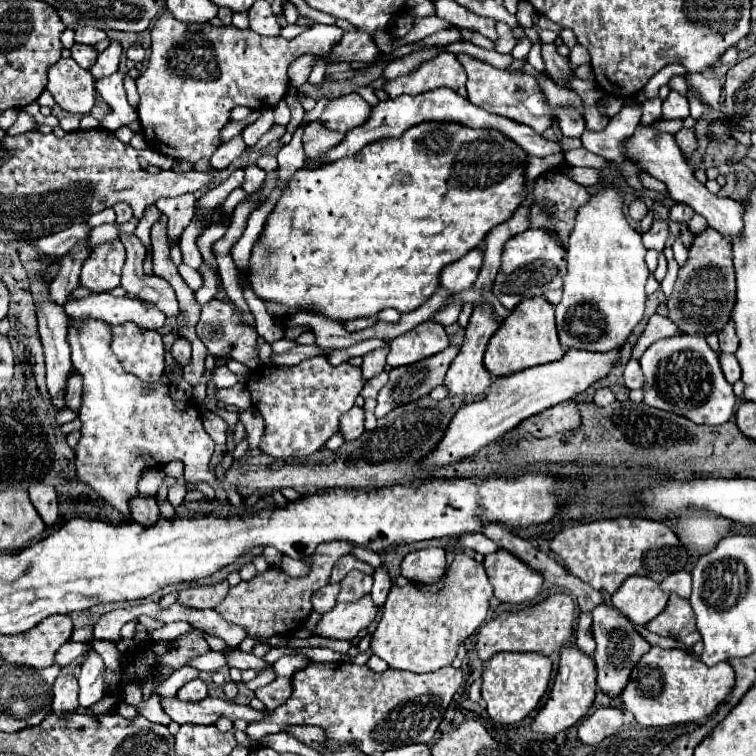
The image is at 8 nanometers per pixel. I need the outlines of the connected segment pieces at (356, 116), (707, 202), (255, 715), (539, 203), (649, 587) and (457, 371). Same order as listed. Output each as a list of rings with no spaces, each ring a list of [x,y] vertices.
[[[348,94],[338,100],[330,100],[322,112],[322,126],[346,134],[348,130],[362,126],[370,116],[370,104],[360,94]]]
[[[652,124],[640,126],[640,130],[636,134],[632,134],[626,140],[626,154],[630,160],[634,160],[642,170],[646,170],[648,174],[652,174],[654,178],[658,178],[660,182],[664,182],[668,186],[668,194],[676,200],[676,202],[684,202],[690,208],[694,208],[694,212],[702,214],[708,222],[708,226],[720,230],[722,234],[726,234],[726,238],[734,238],[740,234],[742,230],[742,216],[744,216],[744,204],[732,198],[720,198],[712,192],[708,192],[708,188],[704,184],[700,184],[692,172],[692,168],[684,162],[680,148],[674,142],[674,136],[668,132],[654,132]]]
[[[170,696],[170,698],[162,698],[160,706],[178,724],[186,724],[186,722],[214,724],[220,716],[226,716],[230,720],[244,718],[246,722],[254,722],[264,716],[264,712],[258,712],[250,706],[240,706],[232,700],[210,698],[210,696],[206,700],[198,700],[198,702],[182,702],[178,696]]]
[[[558,166],[558,168],[546,172],[544,176],[540,176],[538,182],[534,184],[534,192],[532,192],[534,204],[530,208],[530,226],[532,228],[554,228],[554,230],[558,230],[560,240],[566,244],[568,236],[574,228],[576,210],[584,202],[588,202],[590,192],[584,186],[572,182],[568,176],[564,176],[564,170],[566,170],[566,166]]]
[[[630,576],[612,594],[612,604],[634,624],[648,624],[656,618],[668,602],[668,594],[646,576]]]
[[[480,302],[466,326],[466,336],[464,336],[464,344],[458,352],[458,356],[454,358],[454,362],[450,364],[450,370],[446,374],[446,380],[444,380],[444,386],[448,388],[448,396],[466,396],[466,394],[472,394],[472,396],[480,396],[488,390],[492,378],[488,374],[488,370],[484,368],[484,362],[482,362],[482,356],[484,356],[484,350],[486,350],[486,344],[488,340],[492,338],[492,334],[498,330],[498,322],[494,320],[494,308],[490,304],[484,304]]]

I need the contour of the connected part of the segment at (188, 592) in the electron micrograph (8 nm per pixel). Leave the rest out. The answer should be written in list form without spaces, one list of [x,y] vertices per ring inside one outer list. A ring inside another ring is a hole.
[[[220,582],[220,584],[212,584],[212,586],[200,586],[200,588],[188,588],[182,590],[178,595],[178,602],[186,608],[196,608],[196,610],[204,610],[204,608],[216,608],[224,596],[228,594],[228,582]]]

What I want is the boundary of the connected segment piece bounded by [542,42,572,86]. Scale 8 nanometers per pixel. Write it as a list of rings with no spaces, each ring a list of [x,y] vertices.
[[[554,42],[542,46],[542,60],[544,60],[546,72],[552,76],[552,80],[554,80],[556,84],[564,86],[566,80],[568,80],[568,76],[572,74],[572,70],[570,70],[570,66],[568,66],[568,64],[570,64],[568,58],[564,58],[564,56],[560,56],[560,54],[556,52],[556,44],[554,44]]]

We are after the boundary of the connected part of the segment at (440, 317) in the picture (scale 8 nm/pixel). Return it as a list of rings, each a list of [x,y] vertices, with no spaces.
[[[454,302],[454,304],[448,304],[446,308],[442,308],[440,312],[436,312],[434,316],[434,322],[442,324],[442,326],[448,326],[448,324],[454,324],[458,320],[458,314],[462,310],[462,302]]]

